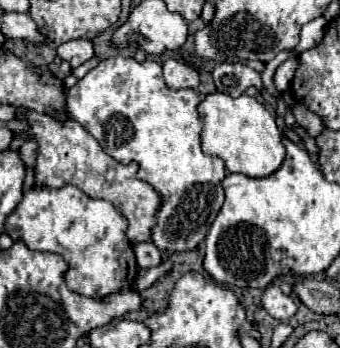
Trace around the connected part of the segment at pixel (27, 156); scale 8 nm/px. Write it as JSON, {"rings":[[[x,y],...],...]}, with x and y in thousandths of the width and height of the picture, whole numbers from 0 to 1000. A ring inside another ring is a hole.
{"rings":[[[97,402],[68,408],[68,420],[56,425],[56,448],[62,448],[62,460],[74,466],[74,477],[97,483],[97,460],[109,454],[109,414],[103,414]]]}

